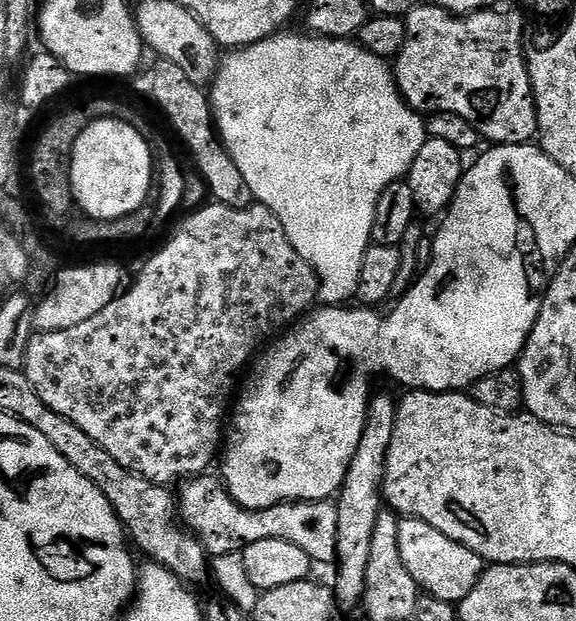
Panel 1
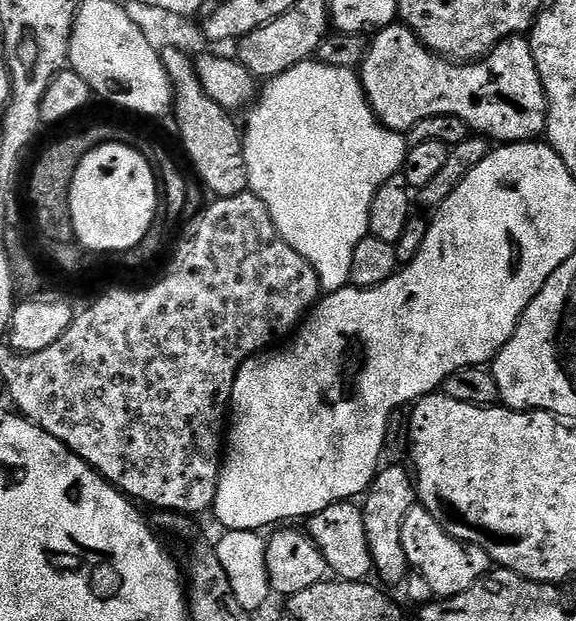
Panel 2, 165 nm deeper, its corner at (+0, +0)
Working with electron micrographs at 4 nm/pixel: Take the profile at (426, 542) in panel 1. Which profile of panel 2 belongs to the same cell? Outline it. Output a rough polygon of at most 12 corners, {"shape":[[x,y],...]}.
{"shape":[[423,504],[402,522],[409,565],[436,598],[470,590],[490,556]]}

